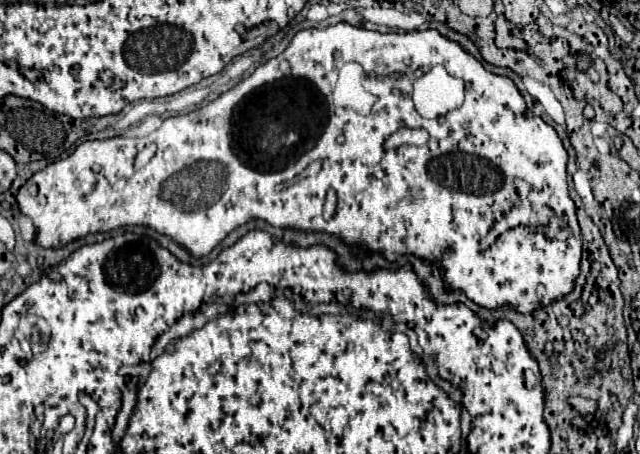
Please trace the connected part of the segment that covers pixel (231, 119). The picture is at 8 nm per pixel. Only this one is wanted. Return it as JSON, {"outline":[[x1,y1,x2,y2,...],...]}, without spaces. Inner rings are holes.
{"outline":[[337,23,333,27,325,27,325,29,303,29,299,31,293,41,289,43,289,47,275,59,269,59,267,63,259,65,249,77,241,79,235,87,231,87,229,91,221,93,215,101,211,101,209,105,201,107,201,109,195,109,187,115,181,115,181,117,169,117,163,121,163,125,153,131,149,137,145,139,131,139,131,137,111,137,111,139,97,139,97,141,85,141,81,143,73,155,69,155,67,159,61,159,61,161,55,161,51,165,47,165,45,169,33,173,27,183,19,189,17,193,17,203,19,203,19,211,23,215,27,215,33,225,35,225,35,243,39,243,41,247,45,249,59,249,59,247,67,247,71,241,77,241,77,239,83,239,85,235,89,233,105,233,105,231,113,231,113,229,119,229,119,227,129,227,129,225,137,225,137,227,149,227,161,235,167,235,169,239,173,239,179,247,183,247,191,257,199,259,199,257,205,257,209,255,233,229,245,225,247,221,253,221,253,219,263,219,267,221,269,225,273,227,279,227,279,229,295,229,295,231,303,231,303,233,329,233,333,237,337,237,341,243,349,245,349,247,361,247,367,255,371,253,381,253,387,261,397,261,399,257,403,255,415,255,419,259,423,259,425,263,429,263,433,269,441,271,443,279,445,279,445,289,459,289,461,293,465,293,473,303,477,303,479,307,487,307,487,309,497,309,497,307,511,307,515,309,517,313,521,315,533,315,535,309,541,309,541,307,547,307,551,305,553,301,559,301,563,299,565,295,569,295,573,289,575,289,575,279,577,275,580,274,581,265,581,241,579,241,580,227,576,217,576,207,574,202,568,193,567,184,567,173,565,173,565,165,568,162,568,153,559,139,559,135,555,133,555,129,551,125,547,125,541,117,533,115,527,111,527,105,525,105,525,99,521,97,519,89,515,87,515,83,509,79,509,77,503,77,503,75,495,75,491,71,487,71,473,55,469,55,457,41,451,41,447,39,445,35,441,35,437,29,425,29,425,31,407,31,407,33,379,33,379,31,369,31,369,29,363,29,363,27,353,27,349,23],[349,61,355,61,359,63,364,71,364,76,366,80,365,85,371,85,371,93,379,97,379,101,398,101,394,106,381,106,380,109,377,107,371,115,367,117,361,117,357,115,355,111,351,109,337,109,335,105,327,105,327,101,331,101,333,97,333,87,335,87,335,81,337,81,337,73,339,69,349,63],[435,65,443,65,453,77,461,77,465,81,465,101,461,107,449,111,445,117,439,117,439,119,423,119,419,117,414,108,411,95,408,94,406,101,399,101,401,95,406,95,405,92,401,92,395,89,395,80,398,77,409,75,413,82,415,79,421,77,421,75,427,73,431,67],[401,127,409,127,409,129,425,129,429,133,429,141,427,145,423,147,415,147,415,145,401,145,393,151,383,151,383,143,387,141,387,137,391,133,395,133,397,129],[339,135,347,135,347,137,362,137,365,140,363,145,355,145,357,147,365,147,365,155,357,155,357,159,352,160,354,163,354,173,347,171,345,173,345,149,349,153,349,147,353,147,353,143,347,141,347,145,337,145,335,139],[149,139,155,139,155,145,157,145,157,151,155,155,151,157,151,161,141,169,141,171,135,171,133,169,133,161,135,161,135,155,139,149,143,149],[319,143,319,155,305,155,307,151,311,151,315,145],[313,159,323,159,323,169,327,167,327,171,319,171,317,175,307,175,307,167],[193,163,207,163,207,165,201,165,201,169,195,169,191,173,185,175,185,169],[195,177,201,177,201,183,193,183],[521,177,525,181,531,183,531,190,528,195,528,199,532,204,532,209,537,211,542,207,555,207,556,212,564,212,569,219,569,225,573,229,573,235,567,239,567,241,547,241,541,233,533,233,533,227,518,226,513,229,507,230,505,233,501,234,497,240,492,244,487,251,479,251,477,245,479,245,479,239,487,235,487,231,495,225,495,221,499,221,503,215,507,215,511,211,511,207,517,205,517,191,515,191,515,179],[329,187,335,187,337,189,337,211,331,219,323,219,323,203,325,203,325,195,327,195,327,189]]}

